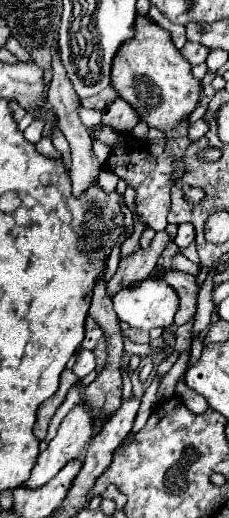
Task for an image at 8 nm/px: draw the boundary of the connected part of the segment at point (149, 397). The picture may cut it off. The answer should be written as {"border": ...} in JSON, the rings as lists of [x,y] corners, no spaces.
{"border":[[[154,378],[152,384],[146,388],[142,400],[140,400],[140,410],[138,410],[138,416],[136,416],[136,422],[134,422],[134,428],[132,428],[132,434],[136,434],[138,430],[142,430],[142,426],[146,426],[146,420],[150,418],[150,414],[154,412],[158,400],[156,400],[156,390],[158,390],[158,384],[160,384],[160,378]]]}

